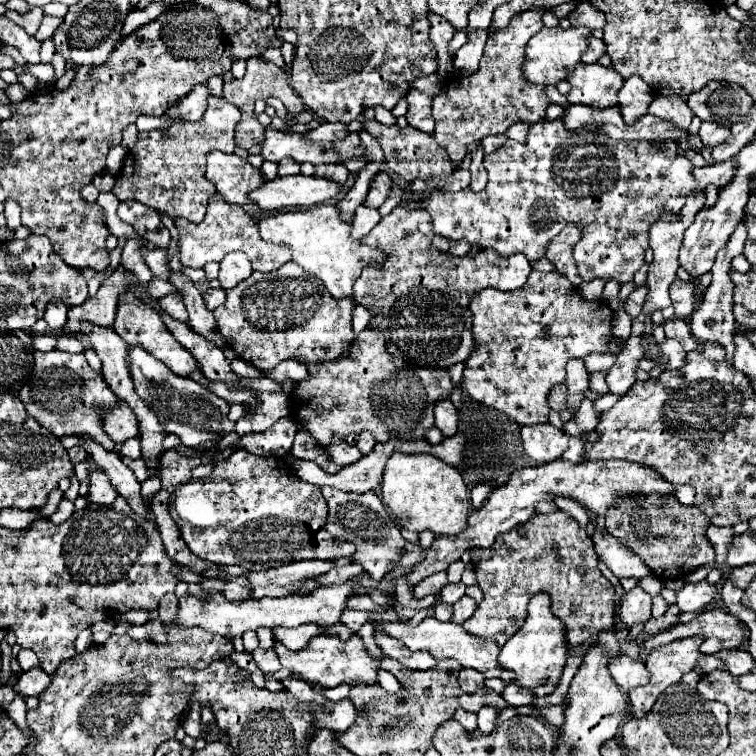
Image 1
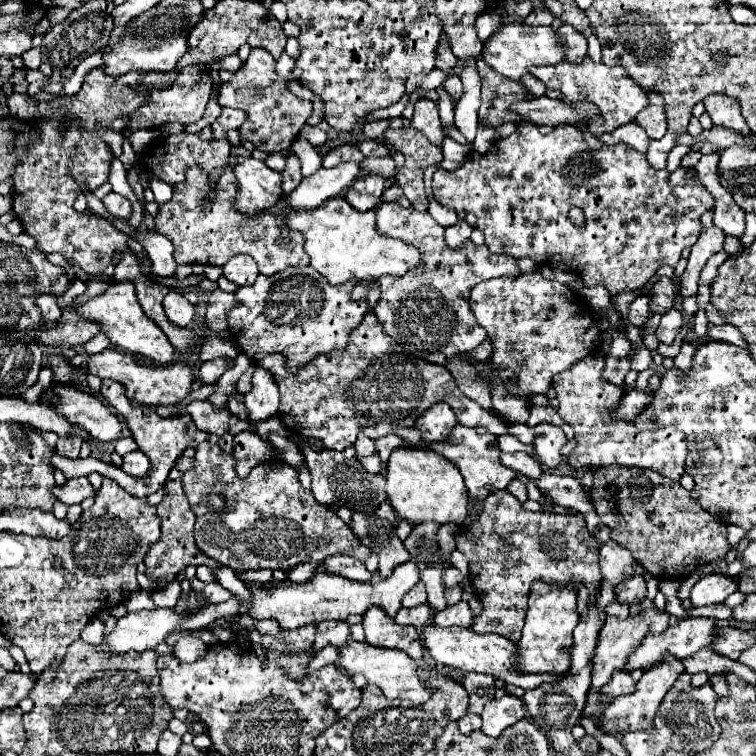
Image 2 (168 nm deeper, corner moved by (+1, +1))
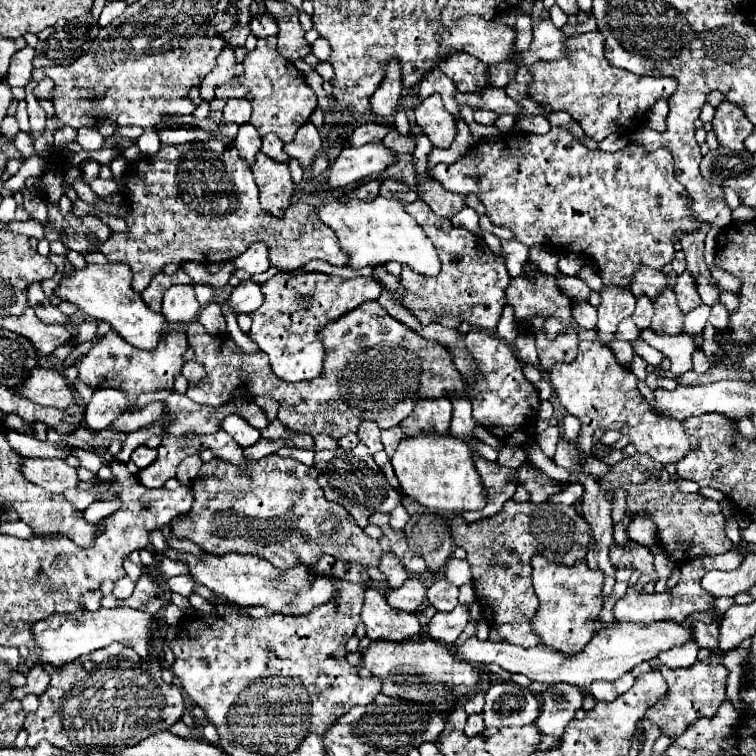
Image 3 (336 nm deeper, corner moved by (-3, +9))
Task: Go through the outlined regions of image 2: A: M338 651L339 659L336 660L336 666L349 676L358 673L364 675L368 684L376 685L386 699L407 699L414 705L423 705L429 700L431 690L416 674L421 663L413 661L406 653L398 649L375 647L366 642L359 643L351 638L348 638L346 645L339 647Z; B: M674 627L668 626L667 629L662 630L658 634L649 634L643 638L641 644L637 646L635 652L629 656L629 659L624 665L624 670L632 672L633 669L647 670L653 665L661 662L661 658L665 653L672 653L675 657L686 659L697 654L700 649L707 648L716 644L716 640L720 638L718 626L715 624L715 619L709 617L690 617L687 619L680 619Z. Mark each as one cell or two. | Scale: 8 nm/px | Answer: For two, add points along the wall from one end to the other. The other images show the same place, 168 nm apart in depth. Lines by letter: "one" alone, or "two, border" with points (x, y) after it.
A: one
B: one

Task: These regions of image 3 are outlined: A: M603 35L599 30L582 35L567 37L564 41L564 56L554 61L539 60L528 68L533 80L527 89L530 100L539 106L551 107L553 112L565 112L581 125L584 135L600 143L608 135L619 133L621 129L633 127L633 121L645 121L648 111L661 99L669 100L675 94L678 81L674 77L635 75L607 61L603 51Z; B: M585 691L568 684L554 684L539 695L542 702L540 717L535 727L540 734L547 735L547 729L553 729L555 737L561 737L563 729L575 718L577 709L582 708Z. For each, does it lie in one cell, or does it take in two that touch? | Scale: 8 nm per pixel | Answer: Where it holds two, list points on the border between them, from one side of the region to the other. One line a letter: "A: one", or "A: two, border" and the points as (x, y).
A: one
B: one

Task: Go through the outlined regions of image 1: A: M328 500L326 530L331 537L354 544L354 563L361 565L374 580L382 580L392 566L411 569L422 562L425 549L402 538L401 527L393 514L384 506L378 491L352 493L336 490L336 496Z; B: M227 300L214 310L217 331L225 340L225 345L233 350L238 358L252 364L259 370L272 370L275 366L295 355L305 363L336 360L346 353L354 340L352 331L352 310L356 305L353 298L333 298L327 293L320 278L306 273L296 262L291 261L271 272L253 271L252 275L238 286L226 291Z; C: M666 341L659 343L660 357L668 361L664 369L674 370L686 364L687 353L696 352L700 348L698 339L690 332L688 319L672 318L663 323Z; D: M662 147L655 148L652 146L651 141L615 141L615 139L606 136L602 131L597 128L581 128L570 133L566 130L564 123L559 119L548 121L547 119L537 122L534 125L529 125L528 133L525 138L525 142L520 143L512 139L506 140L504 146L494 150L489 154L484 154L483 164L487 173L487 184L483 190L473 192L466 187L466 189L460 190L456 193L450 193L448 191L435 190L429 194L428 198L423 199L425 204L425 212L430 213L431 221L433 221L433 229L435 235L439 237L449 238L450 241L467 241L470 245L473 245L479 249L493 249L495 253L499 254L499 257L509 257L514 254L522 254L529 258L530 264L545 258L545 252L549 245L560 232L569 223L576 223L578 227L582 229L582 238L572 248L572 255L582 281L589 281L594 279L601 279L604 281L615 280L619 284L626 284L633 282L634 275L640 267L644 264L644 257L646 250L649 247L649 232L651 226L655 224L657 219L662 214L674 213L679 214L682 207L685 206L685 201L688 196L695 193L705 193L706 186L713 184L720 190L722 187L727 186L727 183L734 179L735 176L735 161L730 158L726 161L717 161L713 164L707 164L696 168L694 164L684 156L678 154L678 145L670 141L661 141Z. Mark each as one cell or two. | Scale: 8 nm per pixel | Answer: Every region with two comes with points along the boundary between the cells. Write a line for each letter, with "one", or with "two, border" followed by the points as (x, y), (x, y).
A: one
B: one
C: two, border (667, 339), (673, 338), (676, 340), (686, 353)
D: one

